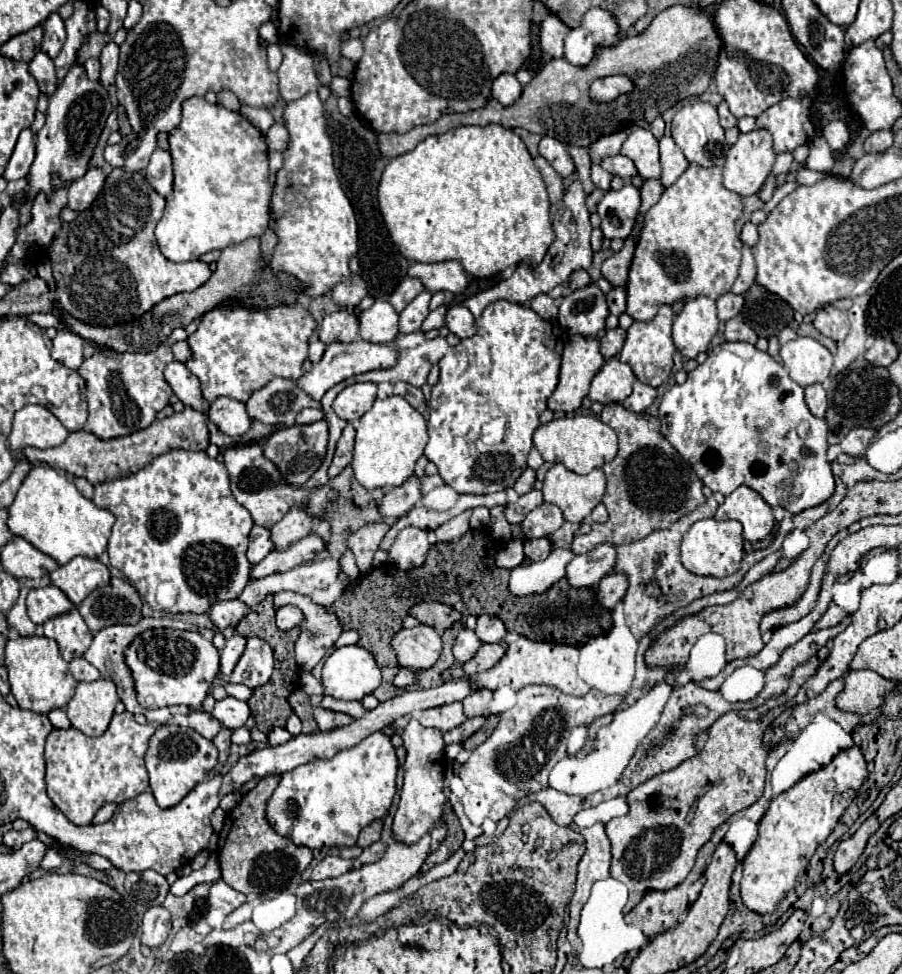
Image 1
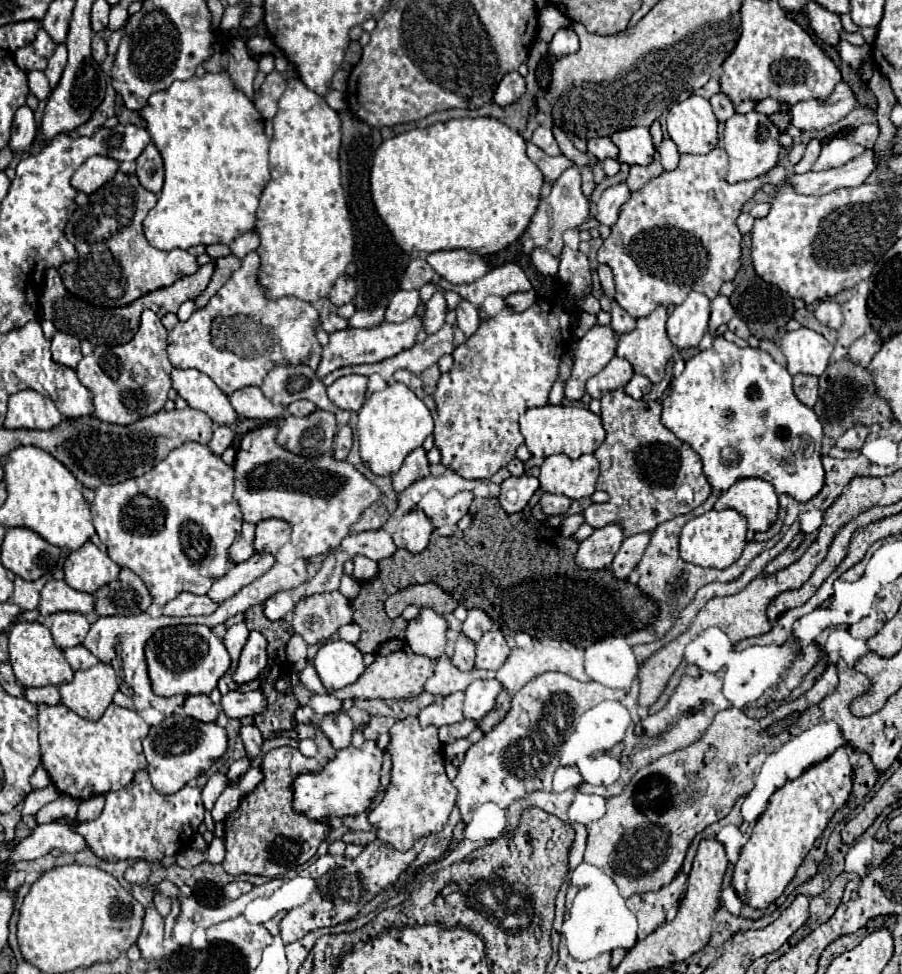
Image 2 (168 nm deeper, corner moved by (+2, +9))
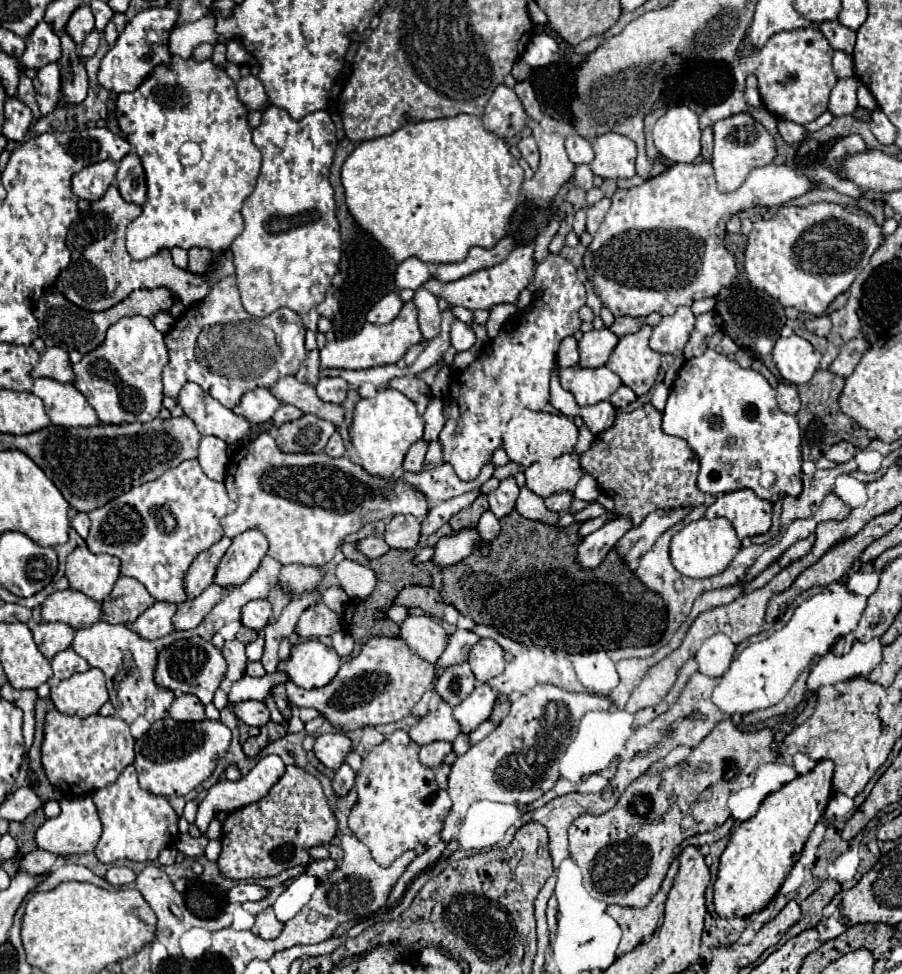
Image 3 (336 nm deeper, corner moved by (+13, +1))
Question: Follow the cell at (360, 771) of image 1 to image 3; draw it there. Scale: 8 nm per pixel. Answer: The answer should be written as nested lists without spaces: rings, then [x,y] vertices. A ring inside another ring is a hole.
[[[342,764],[336,770],[334,778],[332,778],[332,788],[334,788],[336,796],[346,796],[352,790],[352,786],[354,786],[354,778],[356,778],[354,770],[348,764]]]

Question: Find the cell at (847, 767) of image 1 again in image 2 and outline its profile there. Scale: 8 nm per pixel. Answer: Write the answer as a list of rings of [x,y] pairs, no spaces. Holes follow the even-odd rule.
[[[841,746],[839,750],[835,750],[835,754],[811,766],[807,772],[787,782],[771,796],[747,844],[741,848],[739,860],[733,870],[731,886],[735,888],[741,902],[765,910],[783,894],[787,884],[793,880],[797,868],[801,866],[803,858],[813,848],[817,836],[823,834],[827,822],[845,804],[853,786],[851,776],[853,770],[847,750],[845,746]]]

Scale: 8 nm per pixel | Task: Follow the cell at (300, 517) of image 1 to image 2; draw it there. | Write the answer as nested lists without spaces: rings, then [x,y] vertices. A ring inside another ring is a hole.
[[[263,520],[255,528],[255,540],[253,548],[255,554],[277,554],[277,550],[289,542],[291,528],[287,528],[287,522],[283,520]]]

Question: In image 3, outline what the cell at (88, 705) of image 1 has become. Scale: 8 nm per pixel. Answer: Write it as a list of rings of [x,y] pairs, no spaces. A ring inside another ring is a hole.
[[[98,668],[74,674],[72,678],[52,686],[50,692],[52,692],[50,698],[58,712],[80,718],[96,714],[102,708],[102,704],[108,700],[104,674]]]

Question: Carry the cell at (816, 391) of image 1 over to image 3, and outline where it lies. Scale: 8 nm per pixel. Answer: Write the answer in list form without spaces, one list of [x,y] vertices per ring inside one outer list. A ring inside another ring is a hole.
[[[780,382],[778,384],[778,406],[786,414],[796,414],[800,410],[800,396],[794,384],[790,382]]]

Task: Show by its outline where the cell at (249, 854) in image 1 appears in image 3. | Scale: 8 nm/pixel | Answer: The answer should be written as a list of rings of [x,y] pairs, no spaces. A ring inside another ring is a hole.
[[[286,766],[284,776],[280,776],[280,780],[270,788],[270,792],[262,800],[230,812],[222,822],[222,852],[218,858],[220,874],[230,880],[246,880],[246,878],[256,880],[278,876],[286,868],[306,866],[310,862],[308,850],[318,844],[328,844],[336,836],[336,828],[338,828],[336,818],[328,808],[320,782],[298,766]]]

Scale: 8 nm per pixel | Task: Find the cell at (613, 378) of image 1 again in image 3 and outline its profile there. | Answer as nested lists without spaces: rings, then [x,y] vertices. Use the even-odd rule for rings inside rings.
[[[574,366],[562,368],[560,384],[574,394],[580,406],[590,406],[608,400],[616,392],[616,388],[622,386],[622,380],[606,366],[586,370]]]

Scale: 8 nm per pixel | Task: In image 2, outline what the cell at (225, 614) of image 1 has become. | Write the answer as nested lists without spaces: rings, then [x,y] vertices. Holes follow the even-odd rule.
[[[181,592],[175,600],[163,606],[165,616],[207,616],[217,608],[207,596],[191,596],[189,592]]]

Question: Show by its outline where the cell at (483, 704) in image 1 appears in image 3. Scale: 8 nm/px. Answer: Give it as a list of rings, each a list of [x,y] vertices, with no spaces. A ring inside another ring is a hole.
[[[478,684],[468,698],[464,698],[458,706],[454,706],[454,718],[458,720],[462,734],[472,732],[478,724],[488,720],[496,696],[498,692],[492,690],[488,684]]]

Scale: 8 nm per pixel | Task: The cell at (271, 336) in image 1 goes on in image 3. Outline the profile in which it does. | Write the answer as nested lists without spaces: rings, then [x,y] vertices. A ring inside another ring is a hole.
[[[226,276],[212,286],[204,300],[190,306],[166,334],[170,362],[162,372],[164,394],[176,398],[186,382],[196,382],[222,406],[232,408],[244,392],[258,386],[268,388],[278,378],[298,372],[306,358],[304,334],[300,316],[290,308],[280,308],[266,318],[250,316],[242,308],[236,278]],[[254,320],[262,322],[260,330]]]

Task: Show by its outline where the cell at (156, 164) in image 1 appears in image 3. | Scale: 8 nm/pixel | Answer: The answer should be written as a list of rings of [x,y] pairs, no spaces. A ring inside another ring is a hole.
[[[128,154],[120,164],[118,164],[118,190],[126,202],[134,204],[144,204],[146,200],[146,176],[142,168],[142,160],[138,154]]]

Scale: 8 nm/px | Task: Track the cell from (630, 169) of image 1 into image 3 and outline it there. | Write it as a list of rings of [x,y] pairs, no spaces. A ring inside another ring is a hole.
[[[568,136],[566,138],[566,152],[574,164],[590,164],[592,162],[592,144],[582,136]]]

